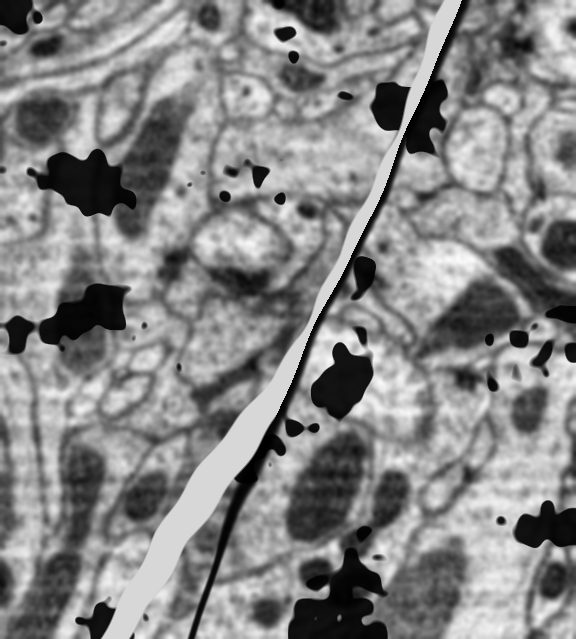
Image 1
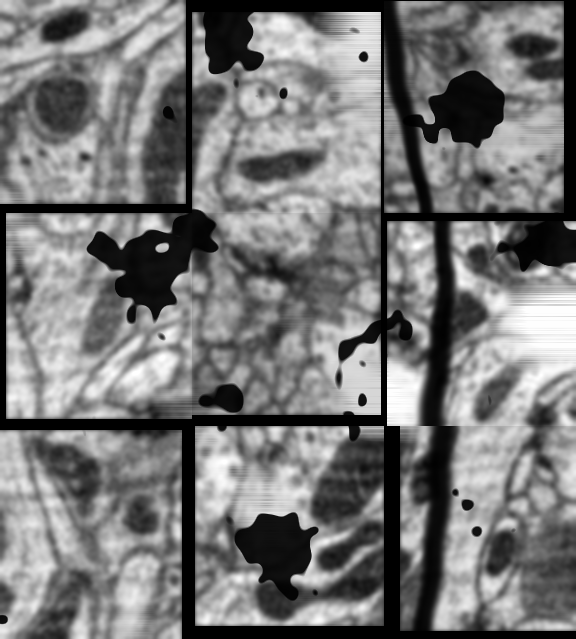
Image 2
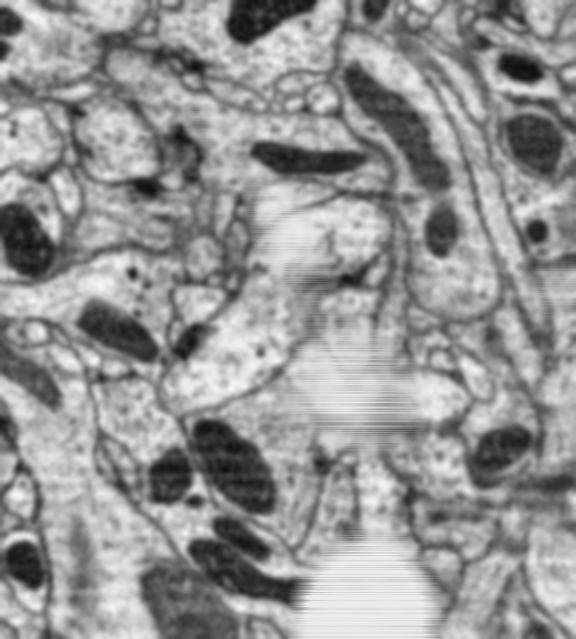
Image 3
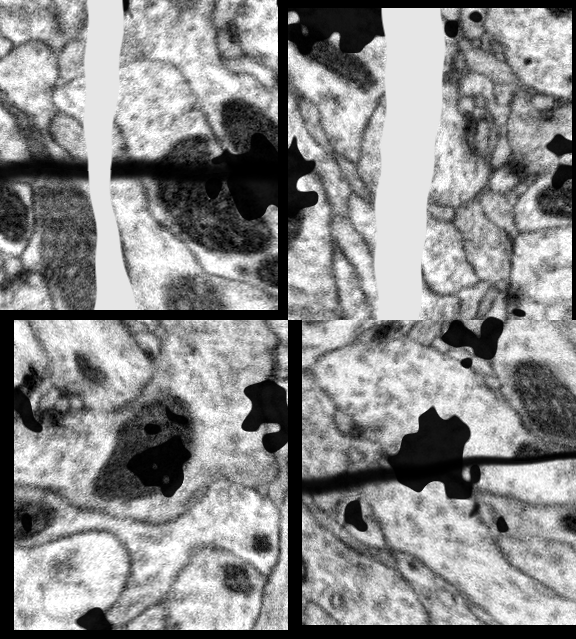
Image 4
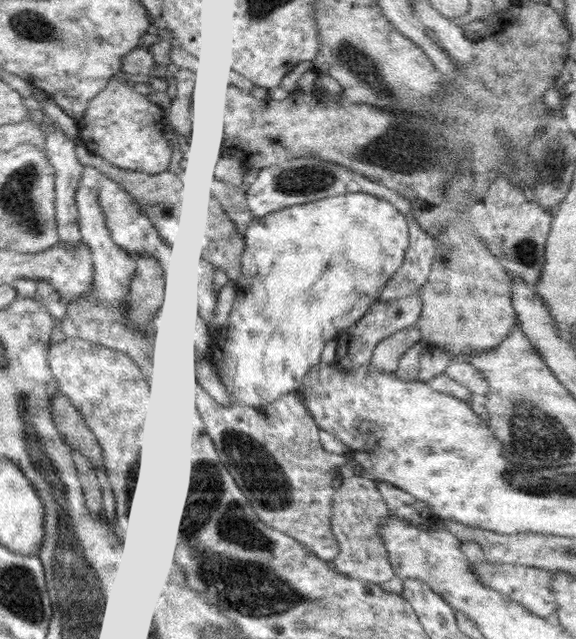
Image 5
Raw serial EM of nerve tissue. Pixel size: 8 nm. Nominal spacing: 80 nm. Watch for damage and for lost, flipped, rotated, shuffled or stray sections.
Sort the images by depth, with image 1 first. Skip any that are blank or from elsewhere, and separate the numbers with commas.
1, 2, 3, 5, 4

